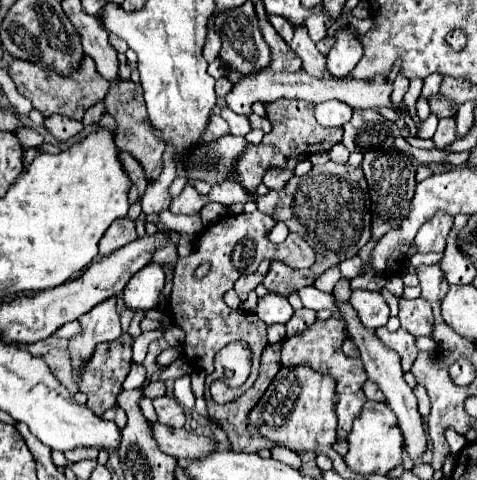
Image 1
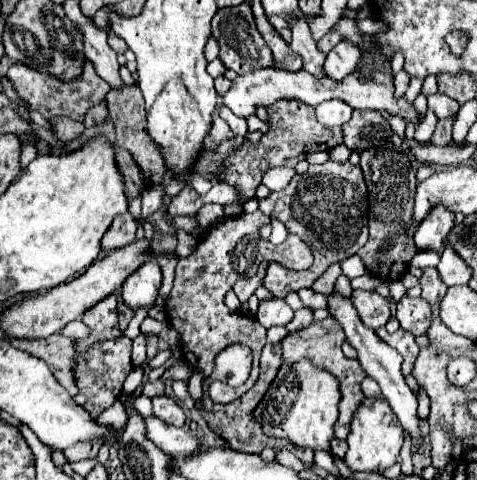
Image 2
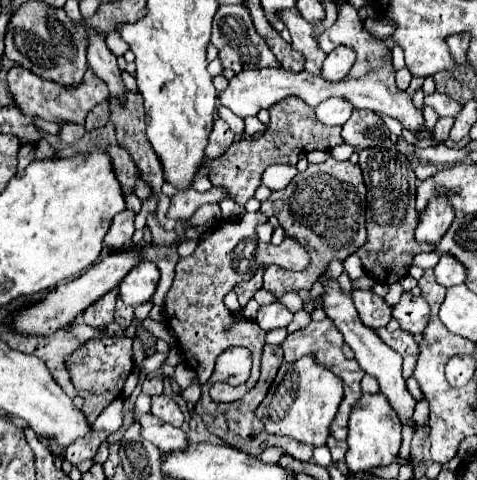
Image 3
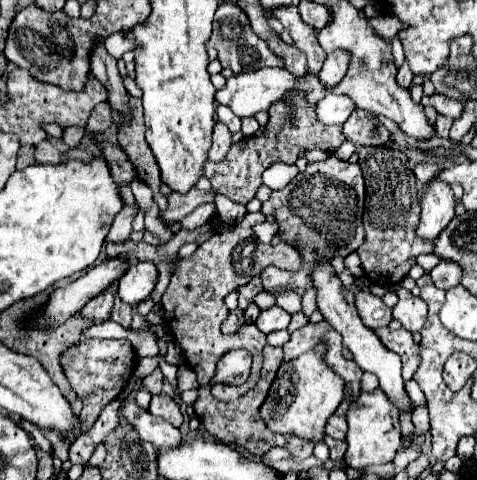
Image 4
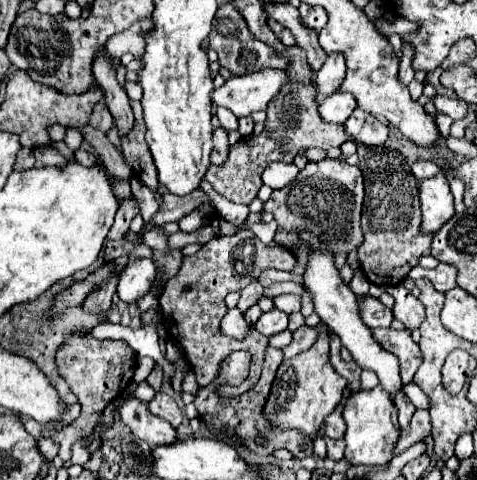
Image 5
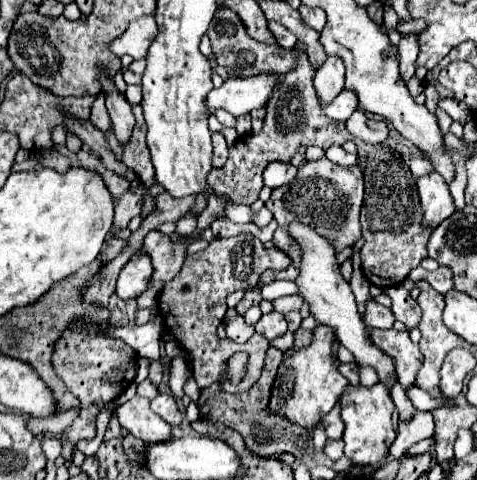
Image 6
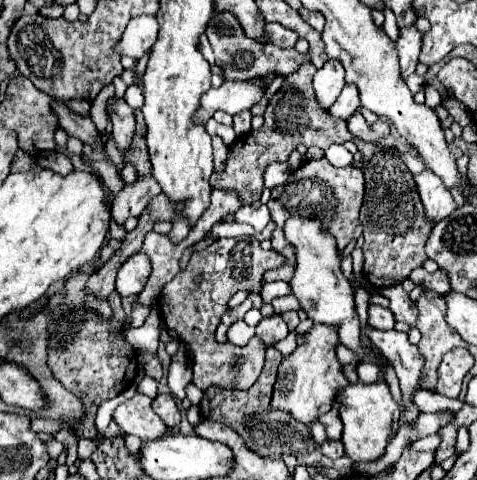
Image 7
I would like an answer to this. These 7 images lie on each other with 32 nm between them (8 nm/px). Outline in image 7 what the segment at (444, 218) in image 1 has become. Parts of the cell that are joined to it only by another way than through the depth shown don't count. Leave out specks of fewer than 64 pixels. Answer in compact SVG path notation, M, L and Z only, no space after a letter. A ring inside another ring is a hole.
M424 170L420 174L414 176L414 182L418 186L418 192L420 192L420 198L424 202L424 208L426 208L426 216L434 222L450 216L456 208L456 202L450 194L448 188L444 188L442 180L430 172L430 170Z

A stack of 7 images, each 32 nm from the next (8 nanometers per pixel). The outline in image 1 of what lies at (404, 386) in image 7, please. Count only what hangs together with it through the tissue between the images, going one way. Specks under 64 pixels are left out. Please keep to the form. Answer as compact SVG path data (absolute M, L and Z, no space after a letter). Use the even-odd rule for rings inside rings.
M378 328L376 330L376 336L386 344L390 346L392 350L396 350L400 356L402 356L402 370L404 372L410 372L414 360L416 360L416 354L418 354L418 348L414 344L414 336L406 330L396 330L396 332L388 332L386 328Z

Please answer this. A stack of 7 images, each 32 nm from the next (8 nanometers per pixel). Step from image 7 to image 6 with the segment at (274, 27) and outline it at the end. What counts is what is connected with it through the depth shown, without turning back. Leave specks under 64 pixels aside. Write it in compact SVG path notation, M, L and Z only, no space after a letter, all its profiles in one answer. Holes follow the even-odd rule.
M270 22L270 24L268 24L268 30L274 34L276 44L282 46L282 48L290 48L290 50L292 50L292 48L296 46L296 42L298 42L298 38L296 38L288 28L284 28L284 26L276 24L276 22Z

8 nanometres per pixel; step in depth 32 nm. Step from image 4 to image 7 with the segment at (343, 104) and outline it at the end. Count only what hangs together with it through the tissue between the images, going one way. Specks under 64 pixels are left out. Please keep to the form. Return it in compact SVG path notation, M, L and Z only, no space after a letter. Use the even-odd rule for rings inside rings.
M346 84L338 96L338 100L332 104L332 108L328 110L334 118L344 118L348 120L356 110L360 108L360 96L356 92L354 84Z

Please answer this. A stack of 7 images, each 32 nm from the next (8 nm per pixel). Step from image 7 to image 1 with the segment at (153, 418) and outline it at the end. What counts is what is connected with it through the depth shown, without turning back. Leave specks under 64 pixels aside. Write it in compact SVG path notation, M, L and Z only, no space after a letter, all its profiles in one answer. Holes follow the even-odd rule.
M152 422L150 424L152 438L166 454L174 456L176 460L194 460L202 458L216 450L216 444L206 436L198 436L194 432L186 432L184 428L168 428L166 424Z

